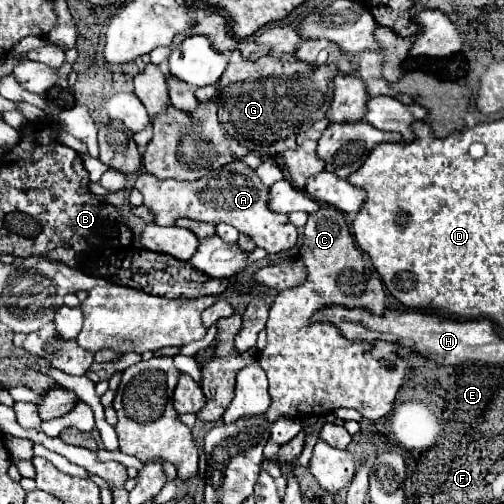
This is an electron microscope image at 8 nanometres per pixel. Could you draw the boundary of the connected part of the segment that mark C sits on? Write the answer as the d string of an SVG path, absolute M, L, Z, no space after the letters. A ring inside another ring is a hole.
M330 206L312 212L304 226L304 242L298 250L298 258L304 260L306 280L298 288L286 288L276 294L272 314L268 318L268 344L258 356L258 362L270 380L272 398L272 404L266 410L264 418L268 422L276 422L278 418L310 418L308 414L322 418L338 408L354 408L370 420L386 416L392 410L398 390L404 382L410 380L410 374L414 372L408 360L398 352L402 346L398 342L382 340L378 340L376 344L364 344L364 340L350 342L334 324L316 324L310 320L318 310L328 306L360 308L376 316L382 316L386 312L386 294L382 288L382 280L366 264L360 248L350 236L344 214Z

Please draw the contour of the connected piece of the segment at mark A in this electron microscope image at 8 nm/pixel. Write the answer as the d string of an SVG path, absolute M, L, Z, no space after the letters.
M236 160L224 164L224 168L208 172L194 182L180 180L158 180L152 174L140 174L134 188L144 196L144 206L152 212L158 226L172 226L180 218L192 218L210 224L230 224L240 234L246 234L254 240L258 248L264 248L268 254L288 252L298 238L296 226L288 222L286 214L274 214L266 208L268 188L262 188L260 178L244 162Z

